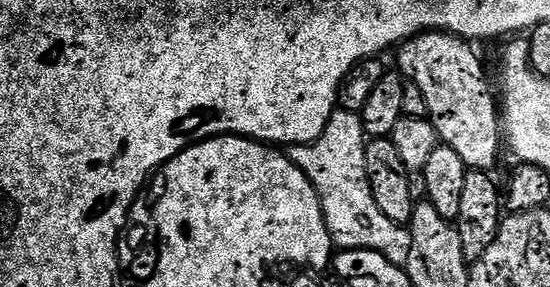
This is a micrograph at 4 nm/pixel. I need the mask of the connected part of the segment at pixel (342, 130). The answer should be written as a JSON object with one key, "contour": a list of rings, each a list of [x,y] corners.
{"contour":[[[337,108],[322,135],[308,145],[291,146],[290,156],[292,162],[308,176],[320,197],[324,222],[332,236],[333,246],[341,250],[372,249],[383,253],[387,261],[407,266],[412,234],[405,226],[386,219],[378,203],[374,203],[366,171],[366,134],[359,113]]]}

